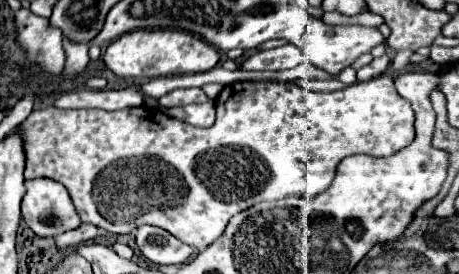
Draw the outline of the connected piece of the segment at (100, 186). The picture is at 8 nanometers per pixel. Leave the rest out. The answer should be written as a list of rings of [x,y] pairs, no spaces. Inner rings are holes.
[[[382,74],[367,82],[357,82],[345,90],[339,92],[311,92],[295,82],[279,82],[279,80],[261,80],[261,82],[235,82],[223,88],[216,103],[216,120],[211,128],[197,128],[187,122],[175,120],[161,110],[151,110],[145,106],[139,108],[125,108],[125,110],[59,110],[59,108],[45,108],[45,110],[32,111],[28,118],[22,122],[23,140],[25,140],[26,164],[24,170],[25,179],[51,178],[61,182],[69,194],[71,200],[81,216],[83,222],[91,222],[99,226],[101,230],[113,232],[113,234],[127,234],[133,232],[141,224],[153,224],[159,228],[165,228],[175,238],[179,238],[185,244],[191,244],[197,250],[205,250],[219,234],[223,234],[227,222],[231,216],[235,216],[241,210],[247,210],[263,200],[279,200],[287,196],[307,196],[313,198],[329,188],[329,184],[335,178],[337,164],[345,156],[353,154],[367,154],[367,156],[391,156],[411,144],[415,130],[413,130],[413,108],[407,100],[403,100],[395,90],[394,80]]]

